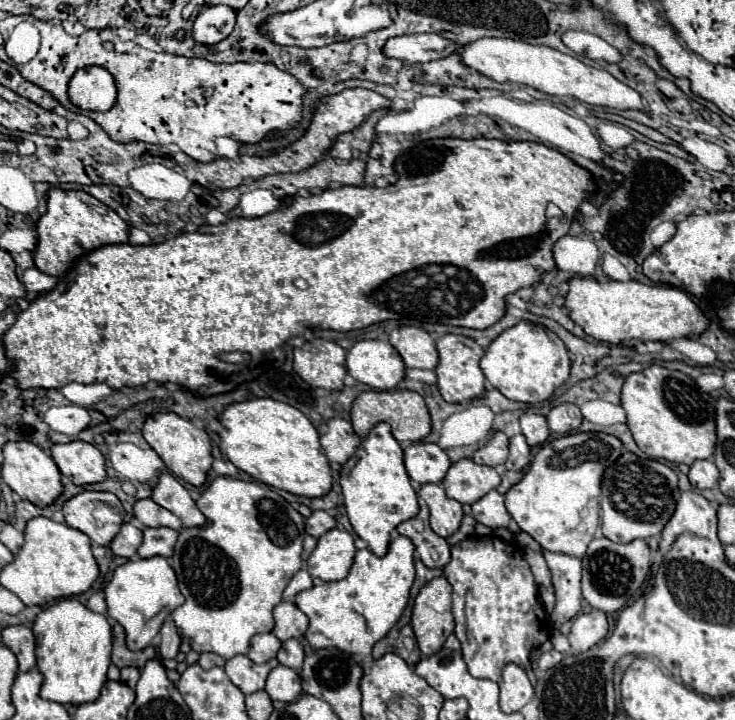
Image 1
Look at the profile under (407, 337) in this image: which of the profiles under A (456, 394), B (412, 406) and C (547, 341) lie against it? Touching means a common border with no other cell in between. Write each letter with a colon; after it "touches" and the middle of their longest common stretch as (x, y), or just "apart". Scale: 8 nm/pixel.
A: touches (437, 354)
B: apart
C: apart

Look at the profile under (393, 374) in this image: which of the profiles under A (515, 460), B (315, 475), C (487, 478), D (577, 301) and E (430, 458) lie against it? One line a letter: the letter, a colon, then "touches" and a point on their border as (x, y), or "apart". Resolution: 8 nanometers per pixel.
A: apart
B: apart
C: apart
D: apart
E: apart

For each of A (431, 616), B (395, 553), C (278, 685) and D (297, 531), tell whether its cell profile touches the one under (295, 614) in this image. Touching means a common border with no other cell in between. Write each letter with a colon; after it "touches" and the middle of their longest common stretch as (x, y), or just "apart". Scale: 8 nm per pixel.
A: apart
B: touches (303, 614)
C: apart
D: touches (272, 615)

